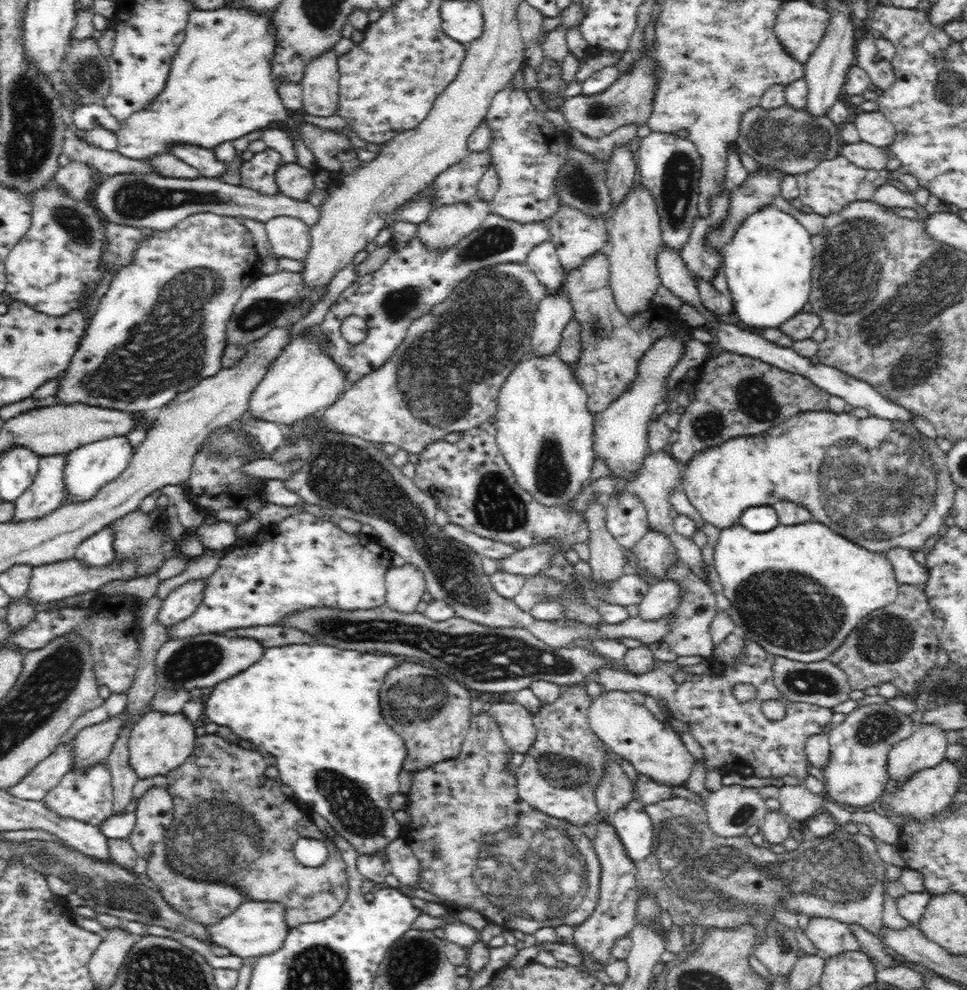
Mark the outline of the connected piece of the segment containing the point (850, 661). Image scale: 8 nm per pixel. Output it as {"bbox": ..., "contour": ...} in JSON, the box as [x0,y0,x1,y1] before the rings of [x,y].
{"bbox":[827,585,938,697],"contour":[[[900,585],[896,600],[864,617],[827,659],[845,672],[855,693],[862,693],[868,686],[893,682],[901,694],[910,697],[927,671],[937,664],[938,643],[933,612],[923,587]]]}

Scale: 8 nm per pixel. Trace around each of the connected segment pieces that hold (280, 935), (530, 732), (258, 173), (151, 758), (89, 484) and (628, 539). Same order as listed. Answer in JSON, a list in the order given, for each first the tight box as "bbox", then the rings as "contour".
[{"bbox":[206,901,290,960],"contour":[[[244,901],[232,914],[208,926],[206,931],[212,942],[228,949],[230,954],[241,956],[246,960],[255,959],[275,953],[284,944],[290,930],[285,924],[284,912],[284,906],[278,902]]]},{"bbox":[489,702,537,755],"contour":[[[496,702],[491,704],[489,712],[499,724],[506,745],[513,753],[526,755],[537,736],[533,724],[534,715],[516,702]]]},{"bbox":[239,147,285,195],"contour":[[[266,147],[263,151],[254,153],[250,160],[242,161],[239,168],[240,185],[254,189],[262,195],[277,195],[280,190],[275,174],[285,164],[277,150]]]},{"bbox":[129,710,197,778],"contour":[[[149,710],[133,724],[129,738],[129,762],[140,778],[166,774],[182,765],[193,754],[197,735],[192,719],[184,713],[160,713]]]},{"bbox":[60,437,132,505],"contour":[[[110,437],[94,441],[66,454],[64,460],[64,498],[60,505],[84,502],[92,498],[107,482],[121,475],[132,458],[132,447],[128,437]]]},{"bbox":[606,492,649,550],"contour":[[[634,492],[606,499],[606,528],[620,546],[631,550],[649,531],[646,507]]]}]

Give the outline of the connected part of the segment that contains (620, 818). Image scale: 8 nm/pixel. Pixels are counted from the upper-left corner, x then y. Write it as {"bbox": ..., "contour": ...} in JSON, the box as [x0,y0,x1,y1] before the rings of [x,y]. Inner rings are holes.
{"bbox":[610,799,655,864],"contour":[[[633,799],[620,810],[616,810],[610,816],[610,821],[624,843],[628,857],[637,864],[644,862],[648,854],[652,853],[655,836],[652,819],[645,811],[645,804]]]}

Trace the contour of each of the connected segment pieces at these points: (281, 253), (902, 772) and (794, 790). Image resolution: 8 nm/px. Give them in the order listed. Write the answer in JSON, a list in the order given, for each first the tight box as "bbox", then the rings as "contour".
[{"bbox":[265,217,311,261],"contour":[[[274,217],[265,222],[271,253],[276,257],[303,261],[311,247],[309,226],[300,219]]]},{"bbox":[887,722,948,780],"contour":[[[922,722],[909,738],[890,750],[887,772],[894,780],[906,780],[922,769],[936,767],[946,760],[948,744],[942,728]]]},{"bbox":[777,783,830,824],"contour":[[[803,783],[799,786],[783,785],[777,800],[780,811],[794,824],[804,823],[817,813],[825,812],[824,806],[830,801],[823,795],[812,794]]]}]

